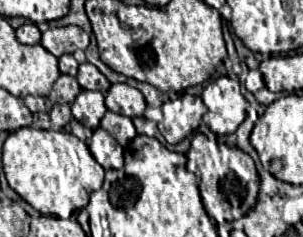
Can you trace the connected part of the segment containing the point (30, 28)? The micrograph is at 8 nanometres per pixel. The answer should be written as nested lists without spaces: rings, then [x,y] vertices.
[[[25,23],[17,29],[17,39],[19,43],[25,43],[25,45],[33,45],[33,43],[39,43],[41,39],[41,31],[35,23]]]

